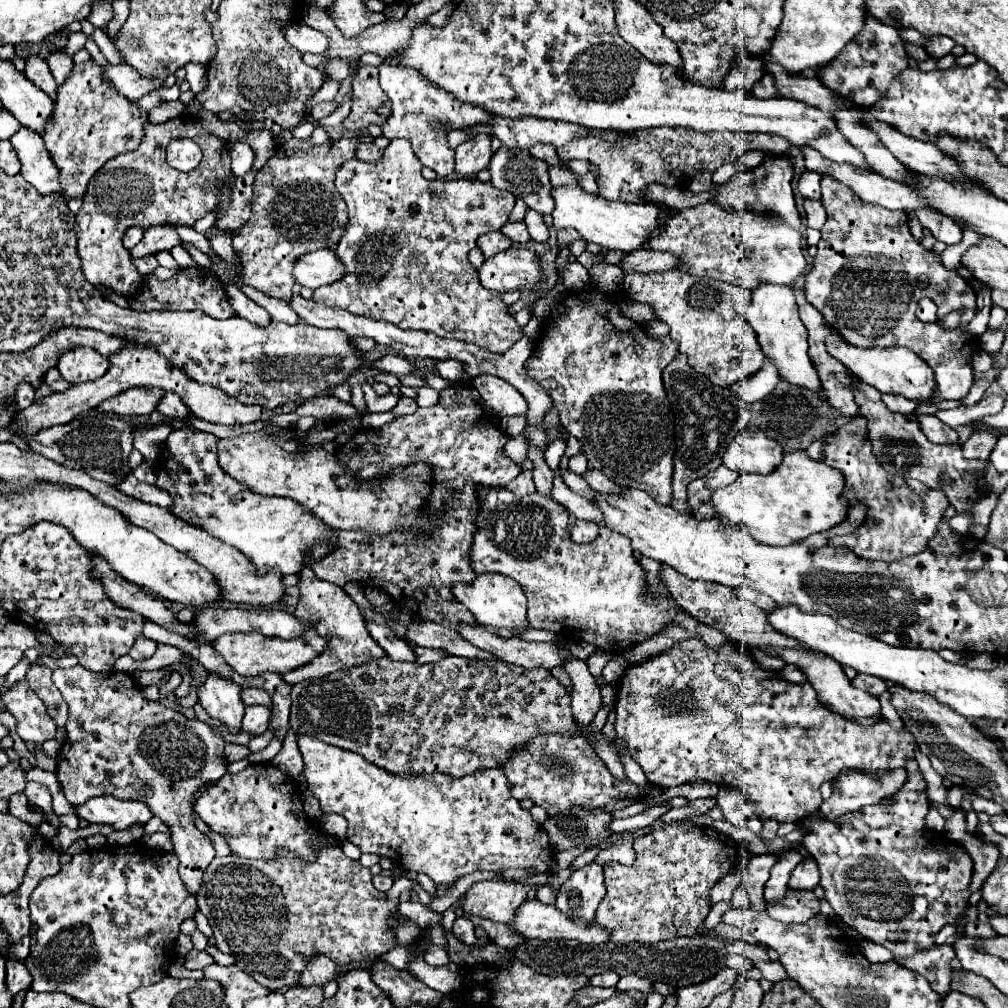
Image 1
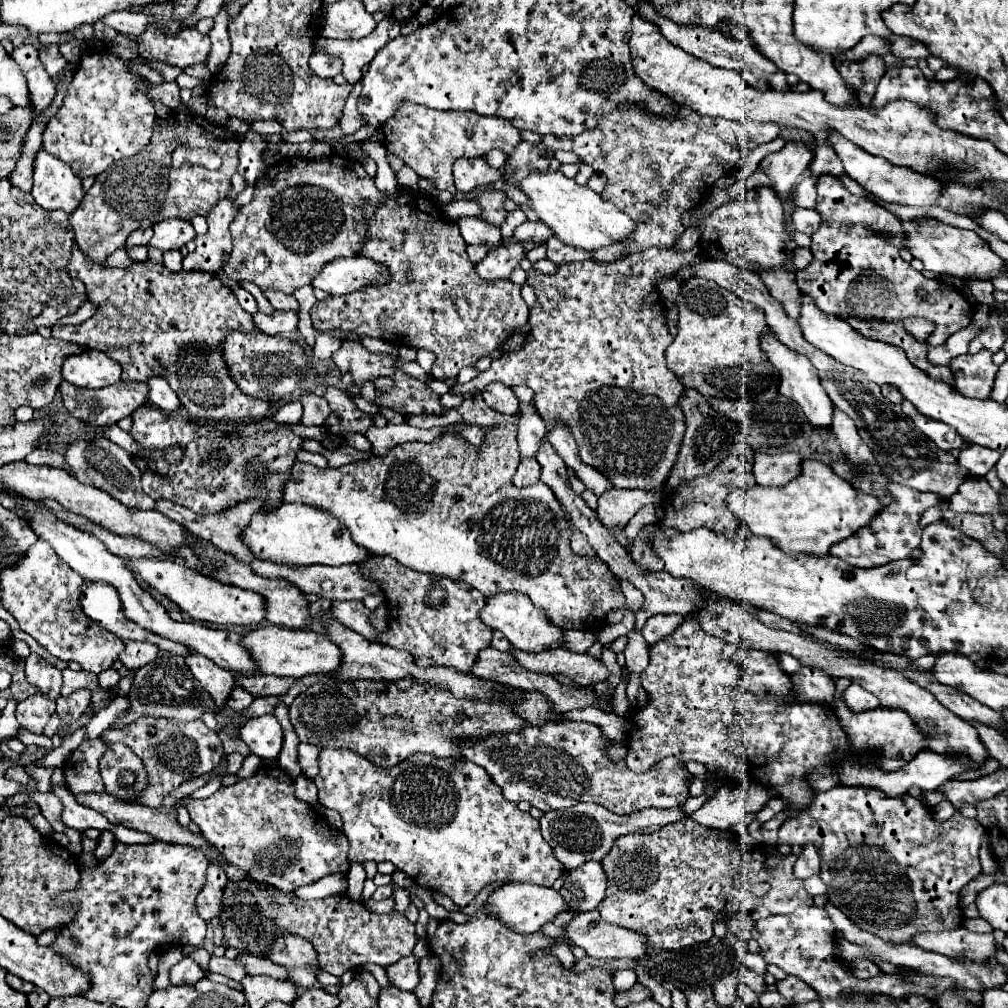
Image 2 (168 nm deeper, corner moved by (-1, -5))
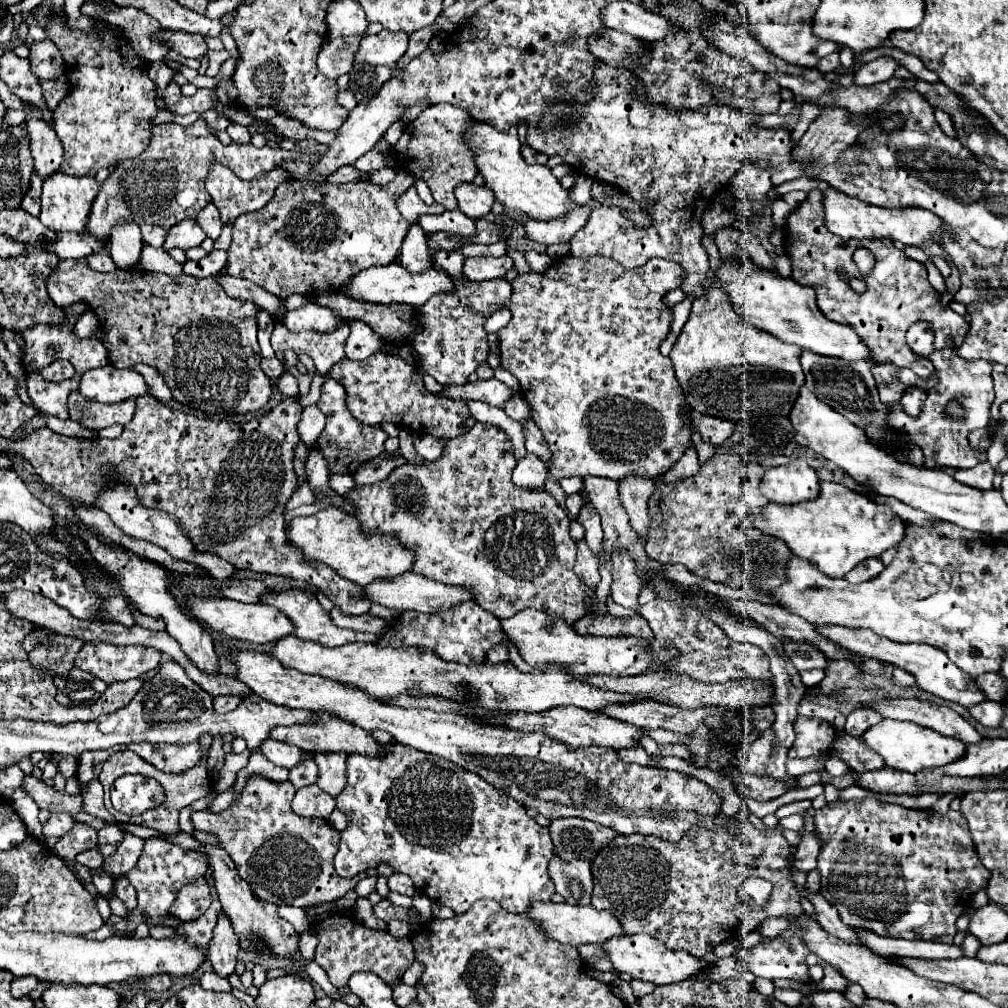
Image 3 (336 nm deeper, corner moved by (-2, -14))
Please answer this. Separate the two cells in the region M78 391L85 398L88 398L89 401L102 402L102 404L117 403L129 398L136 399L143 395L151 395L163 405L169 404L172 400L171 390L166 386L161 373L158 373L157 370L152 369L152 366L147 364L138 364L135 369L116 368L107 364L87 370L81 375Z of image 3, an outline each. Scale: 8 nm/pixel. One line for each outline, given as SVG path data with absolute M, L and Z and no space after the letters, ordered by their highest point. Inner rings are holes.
M107 364L84 372L78 383L78 391L89 401L112 404L148 395L148 386L143 375L135 369Z
M138 364L135 371L143 375L143 379L148 386L148 395L153 396L157 401L163 405L169 404L172 400L172 393L170 388L166 386L164 378L157 370L152 369L152 366L147 364Z

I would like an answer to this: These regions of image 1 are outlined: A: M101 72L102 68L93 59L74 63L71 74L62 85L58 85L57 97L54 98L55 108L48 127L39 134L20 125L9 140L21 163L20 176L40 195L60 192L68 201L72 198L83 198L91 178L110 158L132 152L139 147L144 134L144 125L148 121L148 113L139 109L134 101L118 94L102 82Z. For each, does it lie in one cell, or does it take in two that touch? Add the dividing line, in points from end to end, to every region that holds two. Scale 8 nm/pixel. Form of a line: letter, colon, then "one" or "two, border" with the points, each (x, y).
A: two, border (42, 134), (44, 147), (58, 170), (58, 180), (62, 192)

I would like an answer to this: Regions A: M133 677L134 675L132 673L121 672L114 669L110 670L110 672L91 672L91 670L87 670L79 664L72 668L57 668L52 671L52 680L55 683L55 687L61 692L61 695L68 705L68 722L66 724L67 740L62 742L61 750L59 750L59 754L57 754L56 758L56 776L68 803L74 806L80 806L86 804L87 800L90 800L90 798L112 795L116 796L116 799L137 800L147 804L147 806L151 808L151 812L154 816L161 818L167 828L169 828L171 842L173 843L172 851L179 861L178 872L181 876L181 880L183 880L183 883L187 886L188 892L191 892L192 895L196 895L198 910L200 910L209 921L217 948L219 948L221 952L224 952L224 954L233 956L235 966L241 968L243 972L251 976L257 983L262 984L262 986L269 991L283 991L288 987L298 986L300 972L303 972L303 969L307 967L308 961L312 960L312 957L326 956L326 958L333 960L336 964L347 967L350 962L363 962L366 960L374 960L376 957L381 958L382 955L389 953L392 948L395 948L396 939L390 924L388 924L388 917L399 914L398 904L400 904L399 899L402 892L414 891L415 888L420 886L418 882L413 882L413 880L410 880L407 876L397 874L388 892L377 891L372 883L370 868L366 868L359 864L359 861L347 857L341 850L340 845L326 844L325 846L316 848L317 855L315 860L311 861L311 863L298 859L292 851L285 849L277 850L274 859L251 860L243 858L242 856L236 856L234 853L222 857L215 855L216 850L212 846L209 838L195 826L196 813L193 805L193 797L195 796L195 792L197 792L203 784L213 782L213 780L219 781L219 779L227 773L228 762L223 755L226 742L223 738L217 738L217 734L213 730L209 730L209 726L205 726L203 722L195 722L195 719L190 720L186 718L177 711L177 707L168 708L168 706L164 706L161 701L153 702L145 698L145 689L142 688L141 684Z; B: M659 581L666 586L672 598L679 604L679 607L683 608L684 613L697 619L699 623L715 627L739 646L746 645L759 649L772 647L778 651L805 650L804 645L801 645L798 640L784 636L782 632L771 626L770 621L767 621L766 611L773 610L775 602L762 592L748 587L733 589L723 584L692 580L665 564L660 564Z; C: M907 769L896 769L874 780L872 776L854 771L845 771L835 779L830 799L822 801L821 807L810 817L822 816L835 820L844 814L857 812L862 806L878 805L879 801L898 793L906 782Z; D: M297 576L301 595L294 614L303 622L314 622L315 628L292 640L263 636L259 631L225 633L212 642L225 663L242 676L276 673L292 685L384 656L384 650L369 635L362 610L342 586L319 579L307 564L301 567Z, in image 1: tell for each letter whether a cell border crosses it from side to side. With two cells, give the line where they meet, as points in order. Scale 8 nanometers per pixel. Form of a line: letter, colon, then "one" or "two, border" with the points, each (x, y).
A: two, border (215, 855), (203, 871), (196, 894)
B: two, border (734, 589), (740, 597), (765, 611)
C: one
D: two, border (313, 629), (326, 641), (325, 647), (308, 663), (296, 669), (286, 671), (282, 675)

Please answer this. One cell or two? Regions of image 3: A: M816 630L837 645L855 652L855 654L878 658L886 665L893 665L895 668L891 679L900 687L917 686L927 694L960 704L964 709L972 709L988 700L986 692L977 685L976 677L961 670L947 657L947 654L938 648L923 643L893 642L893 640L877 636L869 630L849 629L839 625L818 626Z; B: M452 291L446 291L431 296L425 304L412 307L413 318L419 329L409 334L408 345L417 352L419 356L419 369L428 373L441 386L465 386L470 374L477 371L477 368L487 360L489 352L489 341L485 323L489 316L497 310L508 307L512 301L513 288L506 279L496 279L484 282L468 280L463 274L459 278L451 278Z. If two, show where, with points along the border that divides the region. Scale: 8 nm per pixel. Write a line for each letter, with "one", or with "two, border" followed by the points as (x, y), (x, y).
A: two, border (894, 666), (902, 667), (908, 671), (915, 678), (916, 685)
B: one

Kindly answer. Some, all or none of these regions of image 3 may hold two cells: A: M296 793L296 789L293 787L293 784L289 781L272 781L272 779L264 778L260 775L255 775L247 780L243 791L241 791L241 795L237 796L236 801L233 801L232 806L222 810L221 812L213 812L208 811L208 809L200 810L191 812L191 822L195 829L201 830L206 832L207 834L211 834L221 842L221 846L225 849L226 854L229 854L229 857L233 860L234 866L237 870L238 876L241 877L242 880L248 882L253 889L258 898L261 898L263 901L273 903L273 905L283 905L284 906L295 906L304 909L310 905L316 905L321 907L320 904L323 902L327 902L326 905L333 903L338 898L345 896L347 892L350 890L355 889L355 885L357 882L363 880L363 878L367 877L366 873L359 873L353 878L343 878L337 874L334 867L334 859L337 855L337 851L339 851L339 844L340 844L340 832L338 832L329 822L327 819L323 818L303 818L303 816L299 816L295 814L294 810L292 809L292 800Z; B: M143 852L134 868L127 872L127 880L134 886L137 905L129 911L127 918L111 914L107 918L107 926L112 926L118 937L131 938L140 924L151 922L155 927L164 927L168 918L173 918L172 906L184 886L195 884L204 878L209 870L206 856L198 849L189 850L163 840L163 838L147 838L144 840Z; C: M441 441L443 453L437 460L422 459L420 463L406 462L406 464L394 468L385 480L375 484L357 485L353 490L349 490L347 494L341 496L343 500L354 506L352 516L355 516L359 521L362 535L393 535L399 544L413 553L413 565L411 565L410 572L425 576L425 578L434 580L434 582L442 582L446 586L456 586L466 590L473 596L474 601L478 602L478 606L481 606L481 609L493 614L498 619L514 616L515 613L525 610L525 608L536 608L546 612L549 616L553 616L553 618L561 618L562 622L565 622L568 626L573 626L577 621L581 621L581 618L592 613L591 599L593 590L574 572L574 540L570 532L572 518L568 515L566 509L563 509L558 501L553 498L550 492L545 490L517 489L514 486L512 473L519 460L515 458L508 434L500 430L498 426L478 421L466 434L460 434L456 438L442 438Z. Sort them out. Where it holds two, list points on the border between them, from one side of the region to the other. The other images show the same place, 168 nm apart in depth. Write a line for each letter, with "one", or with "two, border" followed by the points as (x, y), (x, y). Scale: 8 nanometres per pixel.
A: one
B: one
C: one

